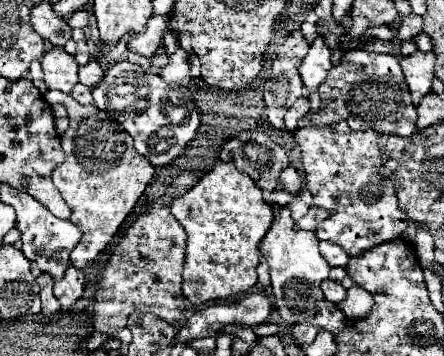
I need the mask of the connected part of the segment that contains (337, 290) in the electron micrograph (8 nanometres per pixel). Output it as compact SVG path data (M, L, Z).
M326 279L322 283L322 293L324 293L326 301L330 301L330 303L338 303L346 297L346 289L340 283L334 283L332 279Z

